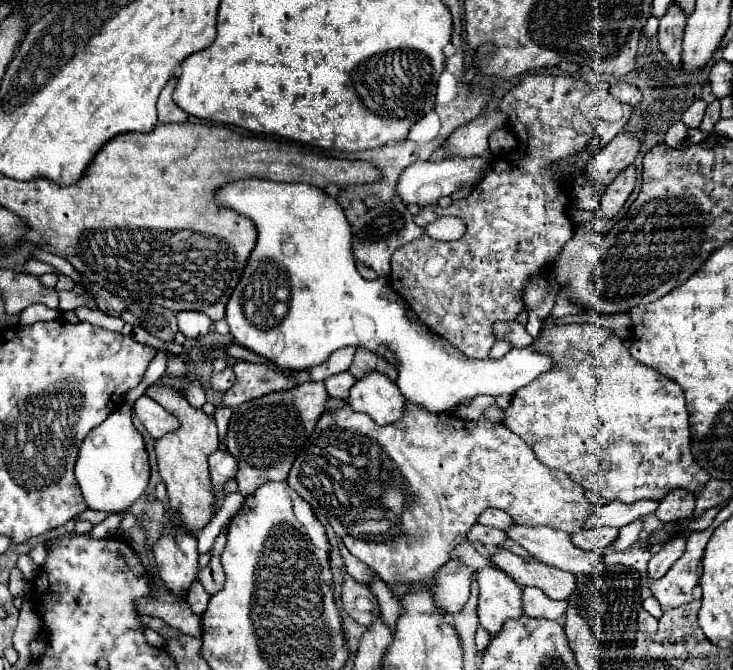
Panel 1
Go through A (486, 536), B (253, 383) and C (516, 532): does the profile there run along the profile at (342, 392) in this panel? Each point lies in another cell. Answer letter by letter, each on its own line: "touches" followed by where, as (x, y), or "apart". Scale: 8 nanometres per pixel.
A: apart
B: apart
C: apart

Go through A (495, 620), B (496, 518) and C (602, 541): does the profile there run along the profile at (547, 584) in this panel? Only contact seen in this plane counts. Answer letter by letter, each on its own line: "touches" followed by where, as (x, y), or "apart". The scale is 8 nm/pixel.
A: touches (505, 573)
B: apart
C: apart

